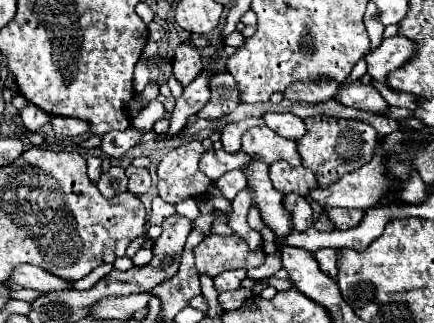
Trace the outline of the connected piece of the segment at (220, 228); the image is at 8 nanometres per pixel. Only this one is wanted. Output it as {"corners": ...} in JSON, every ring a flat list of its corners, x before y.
{"corners":[[223,214,215,216,215,220,213,220,213,224,211,224,211,232,213,232,213,234,219,234,219,236,233,236,233,234,235,234,235,232,229,228,229,224,227,224,227,216,223,216]]}

